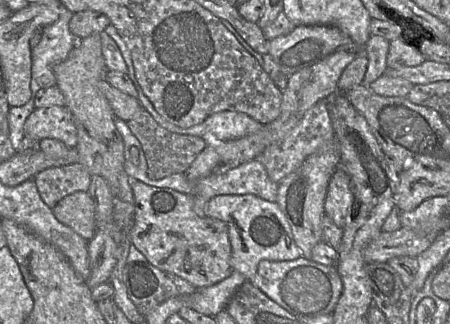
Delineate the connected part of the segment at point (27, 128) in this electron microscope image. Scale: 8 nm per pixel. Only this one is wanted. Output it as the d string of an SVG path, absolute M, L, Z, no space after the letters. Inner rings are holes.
M66 106L36 108L24 124L24 135L38 141L57 139L68 148L77 146L77 129L71 112Z

